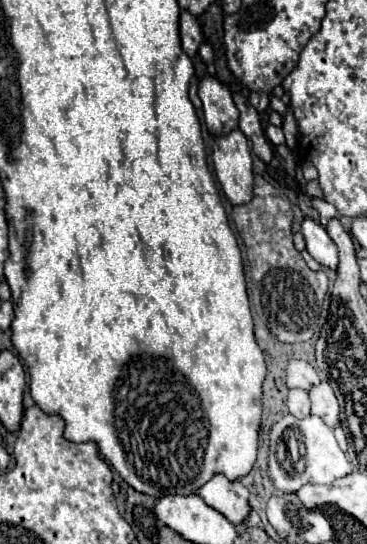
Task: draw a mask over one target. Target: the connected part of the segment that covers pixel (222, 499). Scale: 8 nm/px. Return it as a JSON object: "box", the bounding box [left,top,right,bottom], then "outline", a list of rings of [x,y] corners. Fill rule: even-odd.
{"box":[199,476,251,526],"outline":[[[213,476],[199,490],[199,496],[205,504],[221,512],[233,526],[241,526],[251,512],[249,490],[241,482],[231,484],[225,476]]]}

